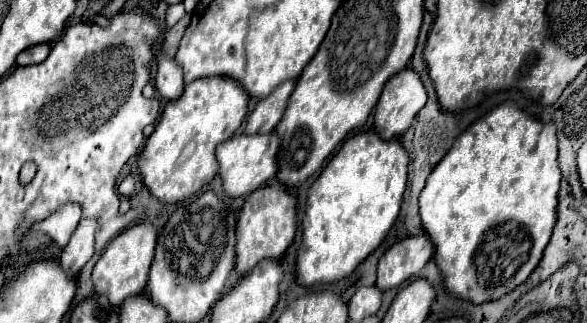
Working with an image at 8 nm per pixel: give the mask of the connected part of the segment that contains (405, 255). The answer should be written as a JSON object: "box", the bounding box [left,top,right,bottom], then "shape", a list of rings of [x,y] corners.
{"box":[377,234,433,290],"shape":[[[427,234],[409,236],[393,244],[379,260],[377,288],[389,290],[415,276],[433,256],[433,242]]]}

